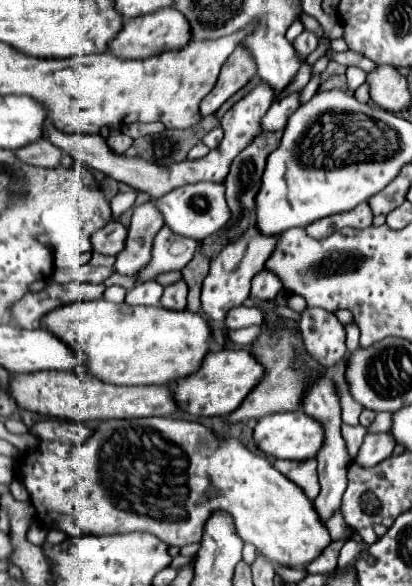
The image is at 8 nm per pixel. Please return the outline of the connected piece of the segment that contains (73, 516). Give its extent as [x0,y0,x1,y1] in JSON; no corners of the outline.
[19,420,331,566]

